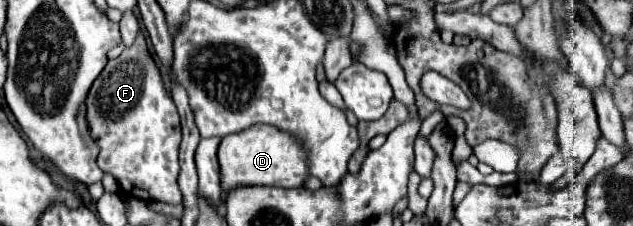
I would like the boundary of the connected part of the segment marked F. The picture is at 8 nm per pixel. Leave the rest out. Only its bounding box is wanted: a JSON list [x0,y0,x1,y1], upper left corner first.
[87,31,181,205]

